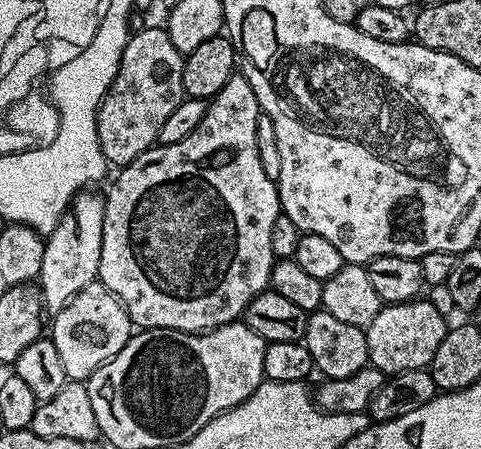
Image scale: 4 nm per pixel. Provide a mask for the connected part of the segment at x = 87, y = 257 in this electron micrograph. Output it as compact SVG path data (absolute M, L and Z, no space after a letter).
M84 189L71 200L71 205L67 212L63 214L63 220L53 229L51 235L46 236L43 244L43 256L41 257L41 269L37 286L40 293L43 294L43 306L48 312L54 313L65 309L65 305L85 285L96 282L99 278L99 266L101 265L101 237L103 236L103 205L105 199L102 194L99 195L95 189Z

